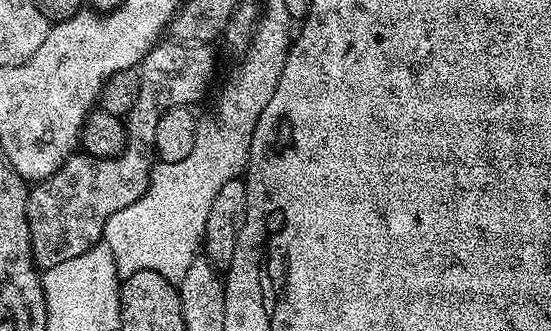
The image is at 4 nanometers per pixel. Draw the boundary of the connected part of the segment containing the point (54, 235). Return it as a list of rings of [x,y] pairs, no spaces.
[[[175,39],[157,43],[138,66],[138,103],[134,103],[126,118],[128,142],[124,150],[116,157],[90,157],[83,151],[77,152],[55,175],[31,186],[28,229],[32,232],[34,261],[41,270],[74,259],[74,255],[82,255],[103,238],[106,223],[114,211],[138,203],[152,178],[156,152],[154,131],[158,119],[174,107],[192,107],[195,101],[203,99],[216,73],[212,48],[208,43],[185,43]]]

